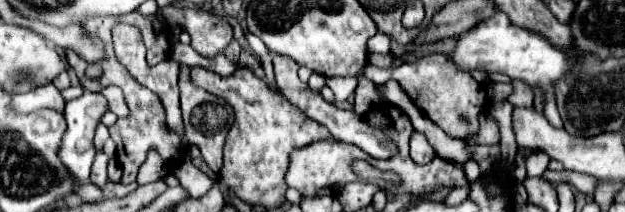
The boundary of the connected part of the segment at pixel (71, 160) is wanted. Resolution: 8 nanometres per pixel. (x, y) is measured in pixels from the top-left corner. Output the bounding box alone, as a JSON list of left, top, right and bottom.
[59,91,107,183]

